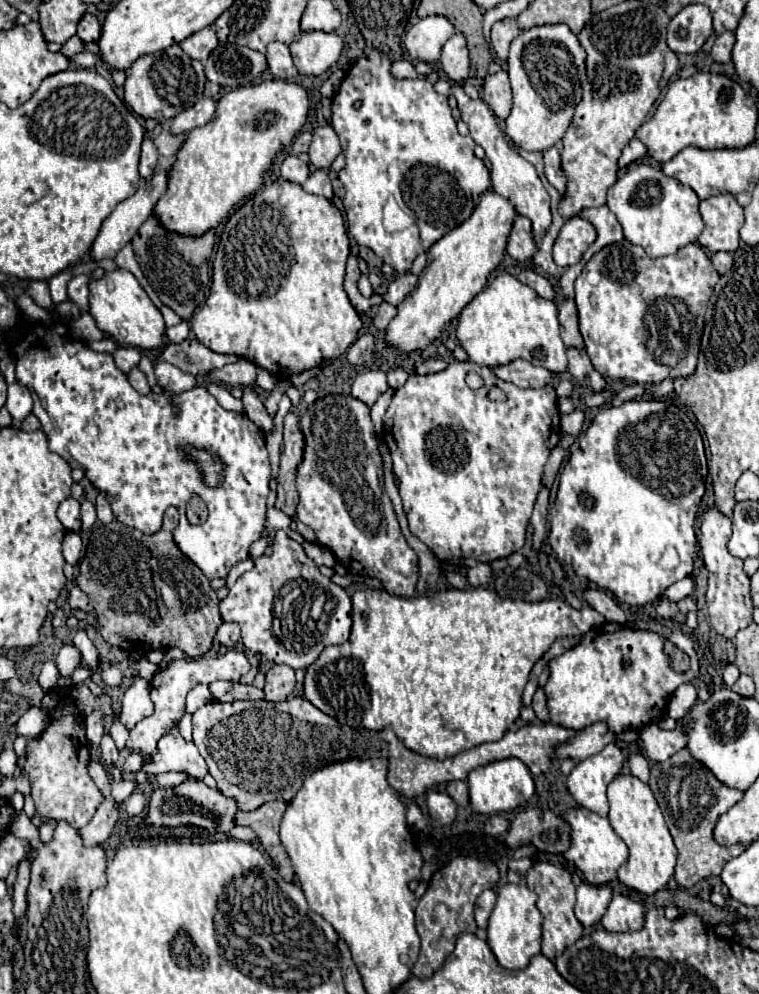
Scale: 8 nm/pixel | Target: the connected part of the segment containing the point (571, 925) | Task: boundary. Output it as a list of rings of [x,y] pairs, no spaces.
[[[535,861],[526,873],[526,883],[534,887],[538,895],[536,907],[540,909],[544,917],[542,925],[542,955],[548,959],[558,957],[568,945],[576,943],[582,937],[582,925],[574,915],[574,903],[576,903],[576,887],[572,885],[570,873],[560,865],[555,865],[546,861]]]

